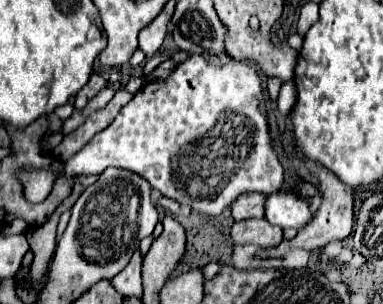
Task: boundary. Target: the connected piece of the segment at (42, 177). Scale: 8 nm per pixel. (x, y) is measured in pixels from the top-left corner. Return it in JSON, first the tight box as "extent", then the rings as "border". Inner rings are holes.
{"extent":[16,169,58,203],"border":[[[20,169],[20,173],[16,177],[22,183],[24,197],[30,203],[42,203],[50,195],[58,175],[54,171],[46,171],[46,169]]]}

